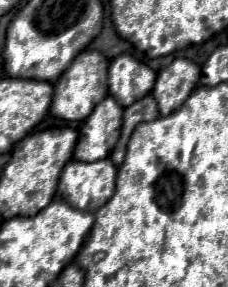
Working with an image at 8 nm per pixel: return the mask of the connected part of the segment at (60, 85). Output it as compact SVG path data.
M83 50L55 84L51 114L61 120L85 120L93 112L93 106L107 96L107 68L109 60L99 50Z

